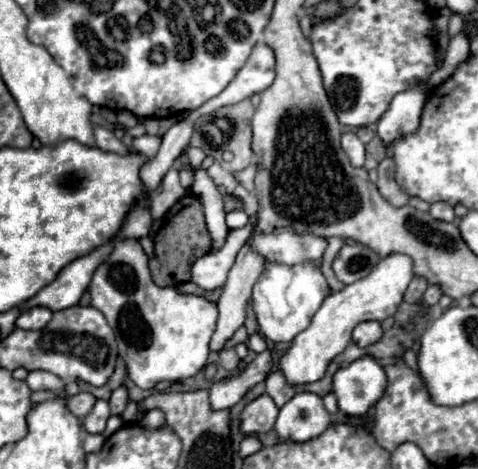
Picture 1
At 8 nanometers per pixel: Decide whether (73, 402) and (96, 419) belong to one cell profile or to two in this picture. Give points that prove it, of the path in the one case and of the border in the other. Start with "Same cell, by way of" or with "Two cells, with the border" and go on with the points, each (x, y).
Two cells, with the border (80, 421), (84, 420), (84, 417), (89, 413), (89, 410), (92, 409), (97, 399)

